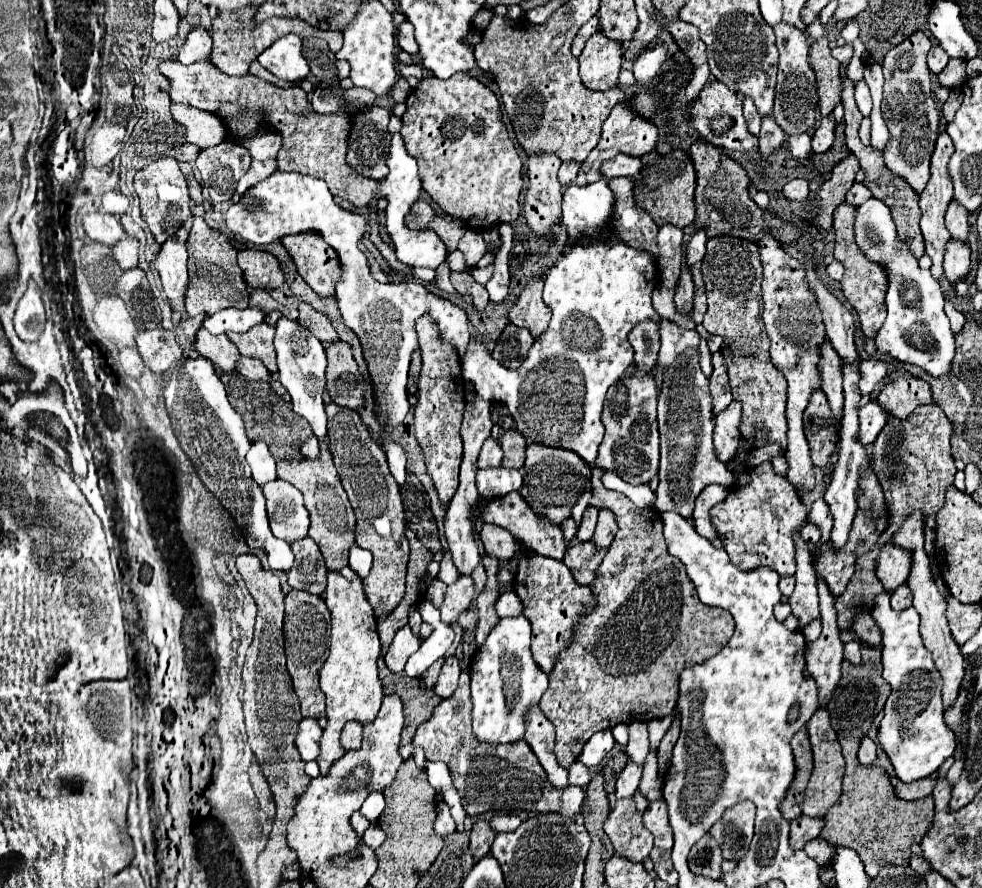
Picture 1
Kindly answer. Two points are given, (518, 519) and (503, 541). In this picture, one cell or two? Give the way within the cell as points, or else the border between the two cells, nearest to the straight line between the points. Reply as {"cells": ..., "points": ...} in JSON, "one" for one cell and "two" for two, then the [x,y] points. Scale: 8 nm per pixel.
{"cells":"two","points":[[483,523],[503,527],[510,531],[518,541],[523,542],[531,552],[562,562]]}

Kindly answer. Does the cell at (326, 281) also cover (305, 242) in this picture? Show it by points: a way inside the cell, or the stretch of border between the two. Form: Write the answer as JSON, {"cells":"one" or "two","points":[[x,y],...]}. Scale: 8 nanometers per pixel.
{"cells":"one","points":[[317,260]]}

